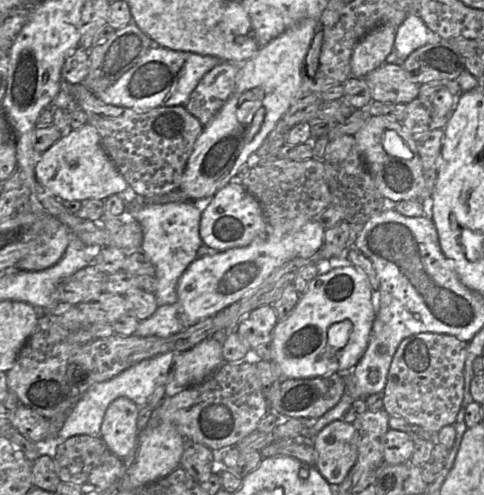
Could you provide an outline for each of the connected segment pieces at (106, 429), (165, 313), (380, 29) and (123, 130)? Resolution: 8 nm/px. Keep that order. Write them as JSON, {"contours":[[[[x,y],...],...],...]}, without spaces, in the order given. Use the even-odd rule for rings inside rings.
{"contours":[[[[126,397],[115,399],[107,408],[100,437],[120,459],[137,453],[140,430],[137,427],[138,406]]],[[[177,303],[158,306],[148,319],[140,321],[135,335],[140,337],[158,336],[167,338],[186,328],[181,310]]],[[[383,23],[369,31],[355,46],[351,57],[351,76],[363,78],[386,62],[394,49],[397,27]]],[[[83,83],[66,85],[66,89],[73,95],[78,107],[86,113],[87,122],[97,129],[104,150],[138,197],[166,194],[180,188],[187,161],[204,128],[184,105],[159,106],[147,111],[137,111],[104,103]]]]}

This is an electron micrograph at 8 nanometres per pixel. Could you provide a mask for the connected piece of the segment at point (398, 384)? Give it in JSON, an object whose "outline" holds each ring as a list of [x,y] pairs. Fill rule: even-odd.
{"outline":[[[420,333],[409,336],[399,344],[382,392],[383,410],[389,416],[399,416],[434,434],[447,425],[454,425],[464,396],[464,368],[468,343],[453,335]]]}

